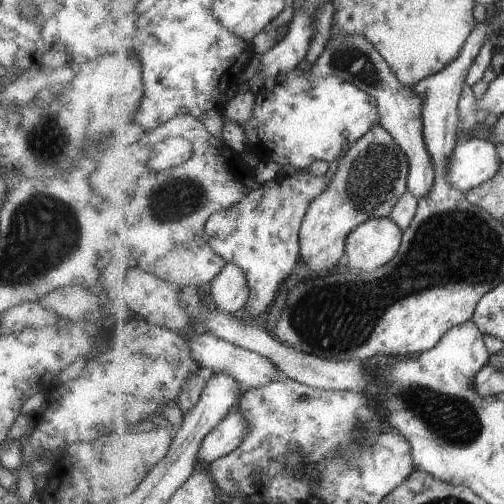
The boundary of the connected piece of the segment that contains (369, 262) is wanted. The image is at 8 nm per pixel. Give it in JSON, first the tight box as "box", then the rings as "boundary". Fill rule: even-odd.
{"box":[344,217,404,271],"boundary":[[[373,217],[360,224],[346,239],[344,268],[374,271],[397,256],[404,230],[391,217]]]}

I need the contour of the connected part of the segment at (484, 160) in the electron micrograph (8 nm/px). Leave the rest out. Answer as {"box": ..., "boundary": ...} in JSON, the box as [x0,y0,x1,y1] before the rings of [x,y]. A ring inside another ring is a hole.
{"box":[448,136,501,191],"boundary":[[[472,136],[466,143],[456,147],[448,168],[448,179],[462,191],[471,189],[491,180],[499,171],[501,158],[497,152],[497,146],[487,137]]]}

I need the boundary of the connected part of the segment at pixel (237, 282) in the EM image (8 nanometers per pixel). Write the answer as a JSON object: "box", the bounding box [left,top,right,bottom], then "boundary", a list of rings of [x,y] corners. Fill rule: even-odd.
{"box":[204,263,250,314],"boundary":[[[227,263],[204,293],[220,311],[242,314],[250,297],[250,286],[242,268],[237,263]]]}

